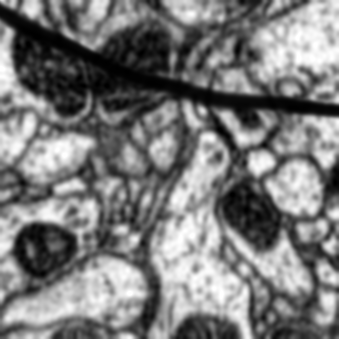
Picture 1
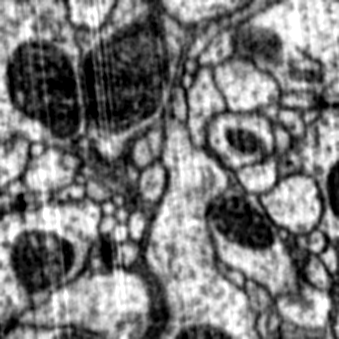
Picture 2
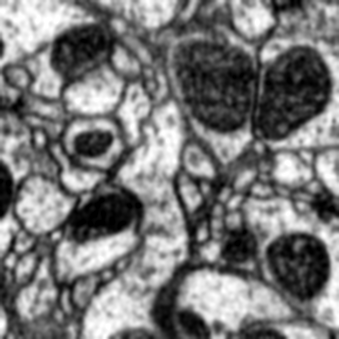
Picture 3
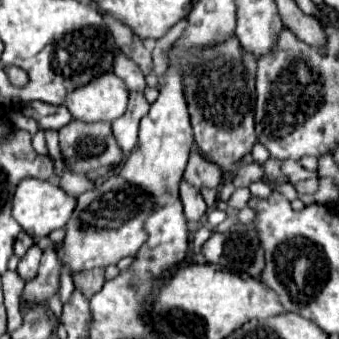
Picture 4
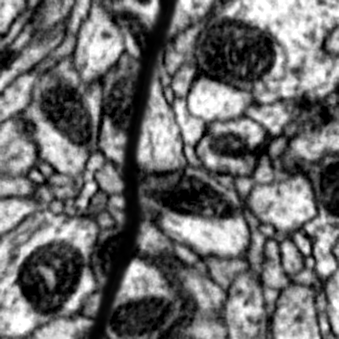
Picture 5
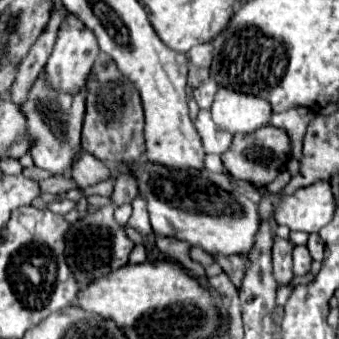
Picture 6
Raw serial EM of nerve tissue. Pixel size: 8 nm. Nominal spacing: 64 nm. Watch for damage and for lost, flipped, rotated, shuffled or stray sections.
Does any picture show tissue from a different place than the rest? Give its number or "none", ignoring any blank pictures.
none

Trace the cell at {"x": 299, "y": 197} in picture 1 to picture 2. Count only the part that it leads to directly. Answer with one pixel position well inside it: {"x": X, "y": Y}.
{"x": 295, "y": 204}

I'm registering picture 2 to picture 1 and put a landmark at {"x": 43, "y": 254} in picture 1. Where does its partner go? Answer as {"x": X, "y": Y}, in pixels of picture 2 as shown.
{"x": 41, "y": 261}

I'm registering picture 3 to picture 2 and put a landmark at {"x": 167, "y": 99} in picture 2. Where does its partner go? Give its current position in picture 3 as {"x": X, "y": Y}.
{"x": 171, "y": 99}

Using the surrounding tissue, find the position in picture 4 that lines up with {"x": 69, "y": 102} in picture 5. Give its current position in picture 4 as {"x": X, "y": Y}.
{"x": 288, "y": 97}

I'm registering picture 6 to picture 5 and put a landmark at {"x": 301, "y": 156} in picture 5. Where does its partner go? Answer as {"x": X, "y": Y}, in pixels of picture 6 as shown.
{"x": 316, "y": 160}

